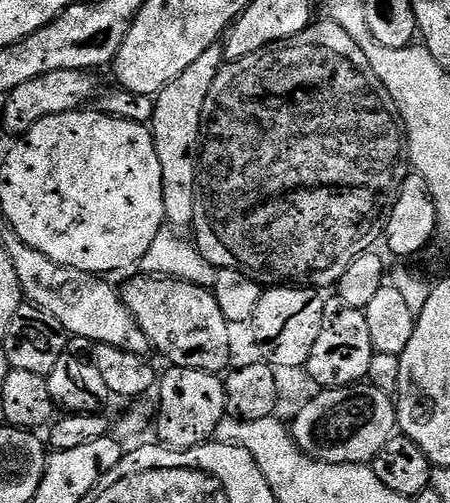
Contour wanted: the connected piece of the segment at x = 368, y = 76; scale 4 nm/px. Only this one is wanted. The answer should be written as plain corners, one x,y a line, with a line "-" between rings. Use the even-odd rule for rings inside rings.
328,20
314,21
299,36
277,42
251,56
243,56
243,60
226,62
219,76
215,76
215,84
211,84
211,92
207,92
207,104
203,104
203,145
197,172
195,220
191,227
192,233
197,233
196,248
218,270
241,270
278,287
336,287
353,261
370,253
376,247
373,245
382,241
395,200
399,200
403,180
410,172
405,122
399,116
395,100
391,100
391,92
387,92
383,80
375,76
375,68
371,68
367,56
363,56
363,48
359,48
339,24

